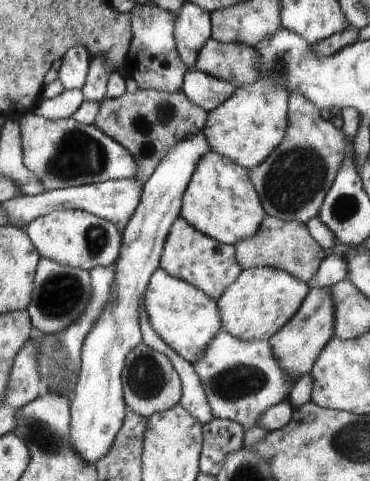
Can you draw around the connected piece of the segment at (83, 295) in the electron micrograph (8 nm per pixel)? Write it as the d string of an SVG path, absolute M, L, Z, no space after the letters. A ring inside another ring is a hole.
M40 258L33 279L32 299L25 309L28 311L33 327L43 334L59 334L74 323L87 308L91 299L93 285L90 272L60 265L48 258Z

